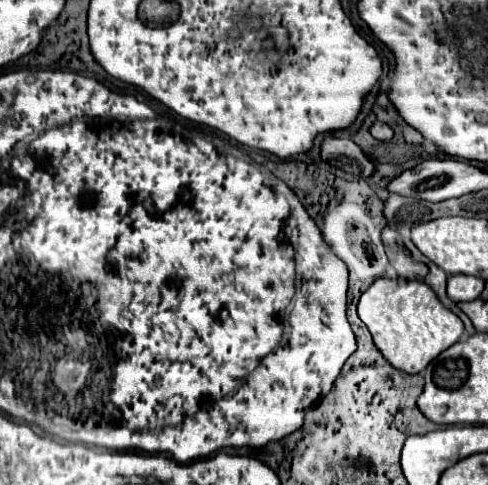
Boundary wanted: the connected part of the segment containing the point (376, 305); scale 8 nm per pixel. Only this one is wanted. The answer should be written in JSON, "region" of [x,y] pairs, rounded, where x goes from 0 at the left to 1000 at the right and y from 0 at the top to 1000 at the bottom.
{"region":[[[773,575],[736,616],[736,658],[764,691],[773,720],[818,765],[850,773],[867,765],[900,728],[941,703],[949,662],[920,637],[904,633],[895,608],[871,584],[834,575]]]}

